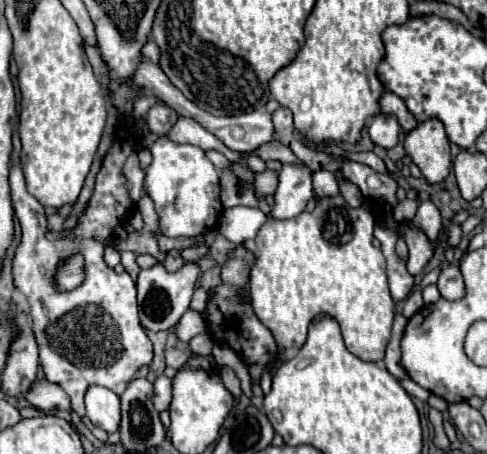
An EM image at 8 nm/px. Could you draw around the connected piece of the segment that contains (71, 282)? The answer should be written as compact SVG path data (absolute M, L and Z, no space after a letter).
M75 255L73 259L61 265L59 273L55 275L55 283L61 291L71 291L79 287L81 281L83 281L83 257Z

